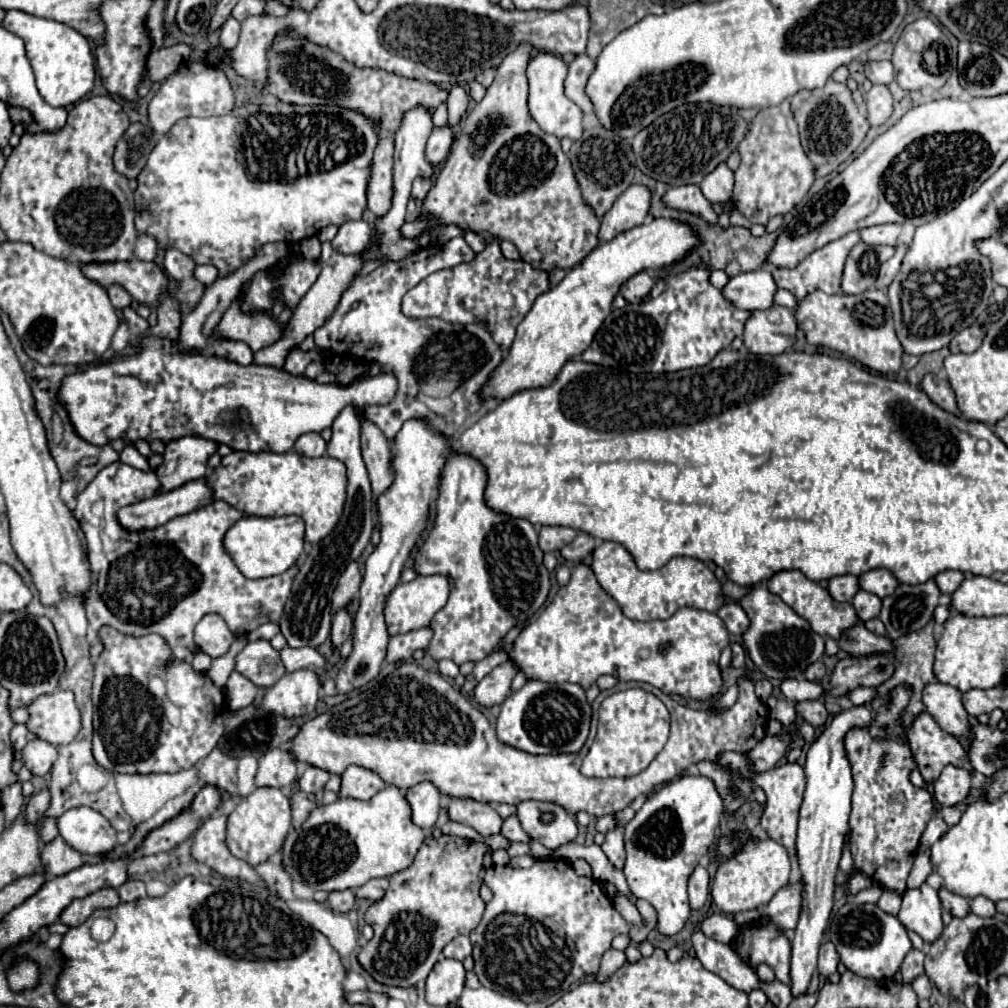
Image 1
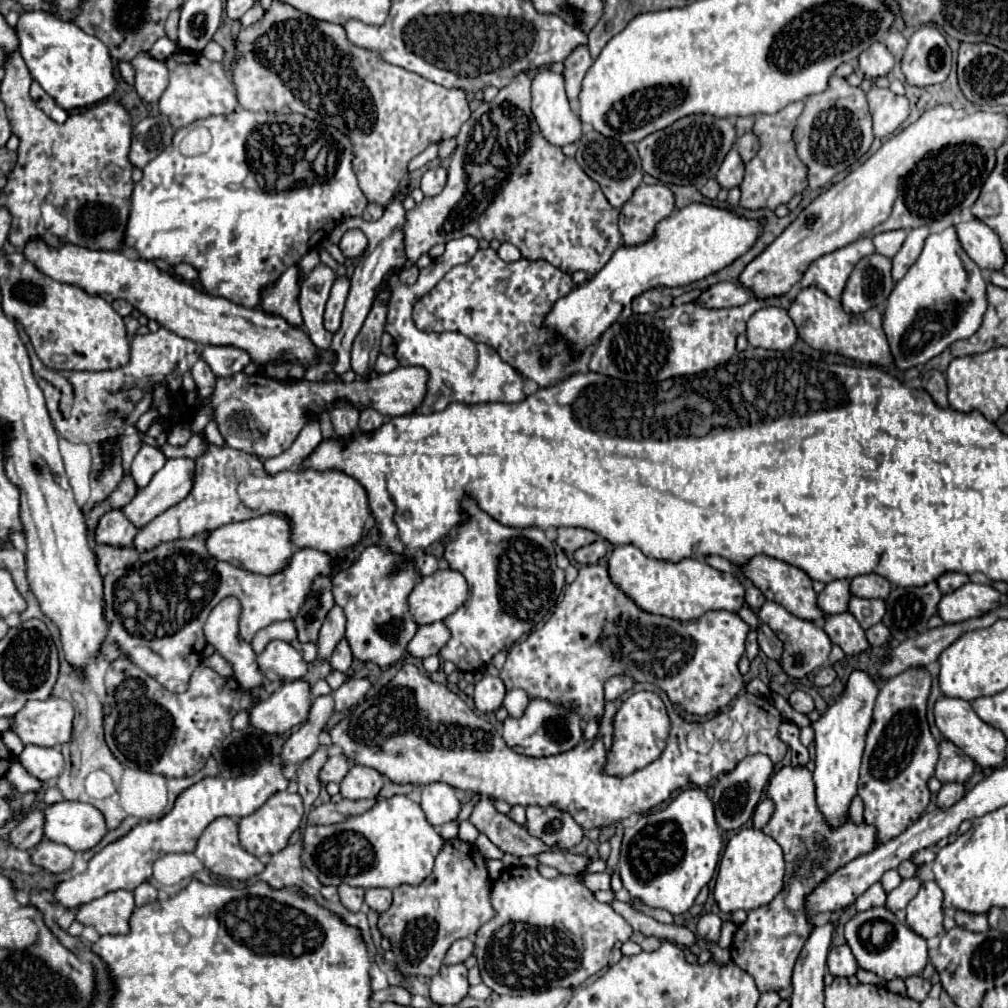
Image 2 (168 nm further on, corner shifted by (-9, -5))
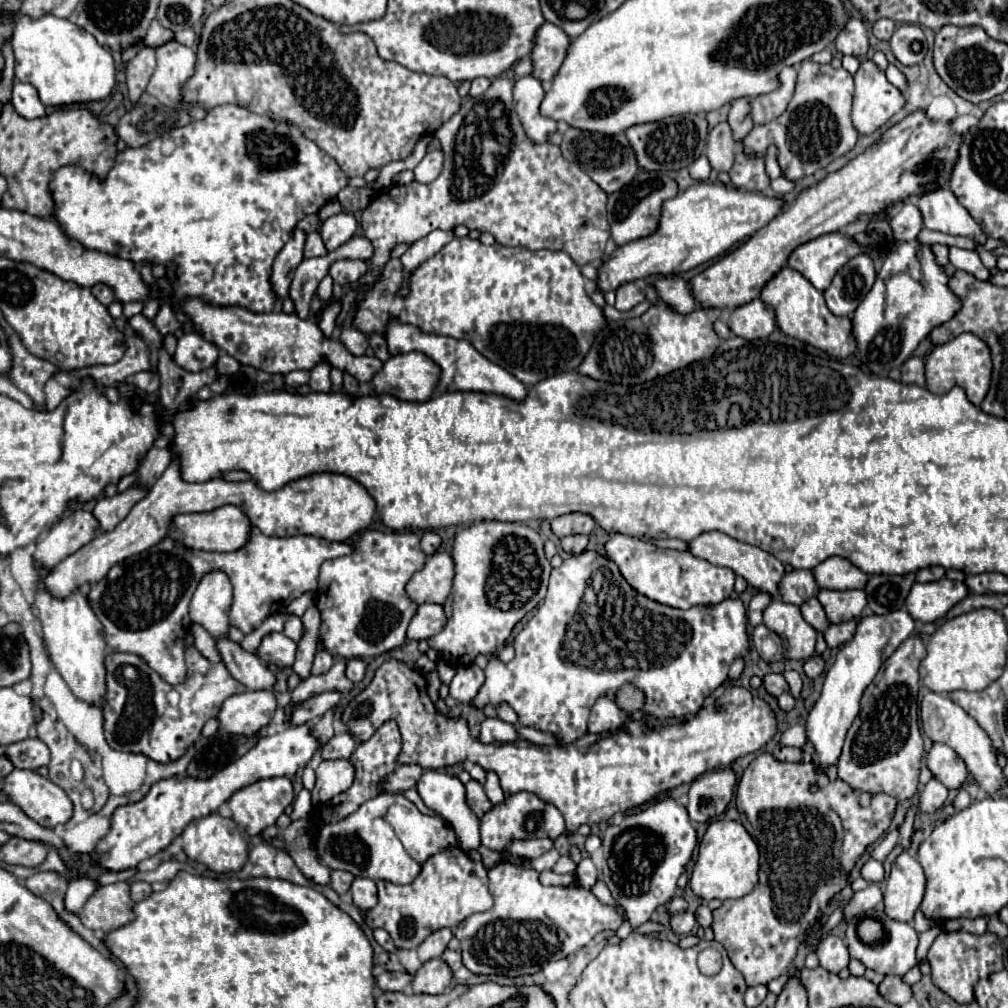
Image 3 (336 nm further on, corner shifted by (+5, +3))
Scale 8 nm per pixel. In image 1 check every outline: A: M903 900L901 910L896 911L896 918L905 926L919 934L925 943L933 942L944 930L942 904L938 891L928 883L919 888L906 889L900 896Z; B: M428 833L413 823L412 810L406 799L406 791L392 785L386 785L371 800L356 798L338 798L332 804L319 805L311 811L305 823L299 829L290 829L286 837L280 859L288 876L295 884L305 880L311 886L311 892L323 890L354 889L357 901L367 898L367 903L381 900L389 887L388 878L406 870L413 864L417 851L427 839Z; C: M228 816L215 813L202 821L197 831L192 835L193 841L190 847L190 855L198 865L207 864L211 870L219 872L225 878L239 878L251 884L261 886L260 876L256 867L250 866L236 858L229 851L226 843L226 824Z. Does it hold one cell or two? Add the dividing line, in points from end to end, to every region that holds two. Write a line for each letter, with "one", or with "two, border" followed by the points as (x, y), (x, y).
A: one
B: two, border (387, 879), (385, 877), (375, 877), (354, 889)
C: one

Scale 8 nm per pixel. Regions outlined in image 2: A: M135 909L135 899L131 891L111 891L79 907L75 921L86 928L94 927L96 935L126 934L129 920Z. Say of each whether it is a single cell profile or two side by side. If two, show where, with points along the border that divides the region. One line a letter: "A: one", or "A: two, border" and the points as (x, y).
A: one

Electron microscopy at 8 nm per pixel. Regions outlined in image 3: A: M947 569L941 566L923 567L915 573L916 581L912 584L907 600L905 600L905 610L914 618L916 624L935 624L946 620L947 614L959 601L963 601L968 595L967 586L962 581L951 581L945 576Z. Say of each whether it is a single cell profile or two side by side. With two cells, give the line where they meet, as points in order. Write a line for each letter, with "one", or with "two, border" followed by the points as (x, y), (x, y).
A: two, border (945, 576), (928, 582), (916, 581)

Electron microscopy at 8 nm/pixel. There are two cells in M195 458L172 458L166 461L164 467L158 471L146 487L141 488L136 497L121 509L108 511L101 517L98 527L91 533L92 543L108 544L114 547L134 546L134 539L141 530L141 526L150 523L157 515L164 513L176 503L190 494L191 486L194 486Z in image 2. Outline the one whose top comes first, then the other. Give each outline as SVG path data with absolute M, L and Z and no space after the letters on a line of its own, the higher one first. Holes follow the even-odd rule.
M195 458L168 459L164 467L152 477L150 483L146 487L141 488L136 497L126 507L122 508L121 511L136 527L144 526L150 523L157 515L164 513L166 509L182 501L182 498L186 498L187 494L190 494L191 486L194 486L194 477Z
M113 509L101 517L98 527L91 533L91 539L92 543L131 547L140 530L141 527L136 527L121 509Z

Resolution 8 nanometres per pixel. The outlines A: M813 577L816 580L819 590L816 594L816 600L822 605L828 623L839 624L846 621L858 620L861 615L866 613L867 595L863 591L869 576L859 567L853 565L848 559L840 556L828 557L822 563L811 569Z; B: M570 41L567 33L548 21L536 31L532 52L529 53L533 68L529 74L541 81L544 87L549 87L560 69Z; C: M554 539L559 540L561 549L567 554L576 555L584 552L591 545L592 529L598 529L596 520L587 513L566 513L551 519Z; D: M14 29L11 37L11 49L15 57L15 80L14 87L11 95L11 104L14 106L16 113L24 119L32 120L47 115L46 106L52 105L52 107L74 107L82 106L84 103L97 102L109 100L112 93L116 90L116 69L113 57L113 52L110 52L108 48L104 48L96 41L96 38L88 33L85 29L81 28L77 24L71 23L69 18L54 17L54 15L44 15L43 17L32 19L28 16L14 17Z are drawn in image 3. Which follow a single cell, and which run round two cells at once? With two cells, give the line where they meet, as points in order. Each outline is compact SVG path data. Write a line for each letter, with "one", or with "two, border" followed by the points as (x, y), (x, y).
A: two, border (819, 589), (830, 588), (839, 590), (857, 588), (862, 590)
B: one
C: two, border (590, 537), (585, 534), (575, 533), (558, 539)
D: two, border (16, 81), (20, 80), (31, 84), (35, 88), (39, 100), (45, 106)

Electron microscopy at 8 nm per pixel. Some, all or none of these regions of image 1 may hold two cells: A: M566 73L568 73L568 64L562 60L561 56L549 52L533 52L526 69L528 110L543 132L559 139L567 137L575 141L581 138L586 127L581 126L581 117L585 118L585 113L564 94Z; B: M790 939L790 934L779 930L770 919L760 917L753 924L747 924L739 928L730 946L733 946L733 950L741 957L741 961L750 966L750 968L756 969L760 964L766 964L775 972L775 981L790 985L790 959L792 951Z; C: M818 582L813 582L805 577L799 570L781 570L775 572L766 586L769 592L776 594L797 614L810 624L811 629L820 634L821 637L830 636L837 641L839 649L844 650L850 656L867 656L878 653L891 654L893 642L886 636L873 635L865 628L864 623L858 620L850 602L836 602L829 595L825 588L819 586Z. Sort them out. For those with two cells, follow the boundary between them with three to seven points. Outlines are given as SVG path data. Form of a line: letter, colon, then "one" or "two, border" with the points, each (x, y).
A: one
B: one
C: two, border (862, 623), (854, 623), (845, 628), (837, 637), (837, 640)

